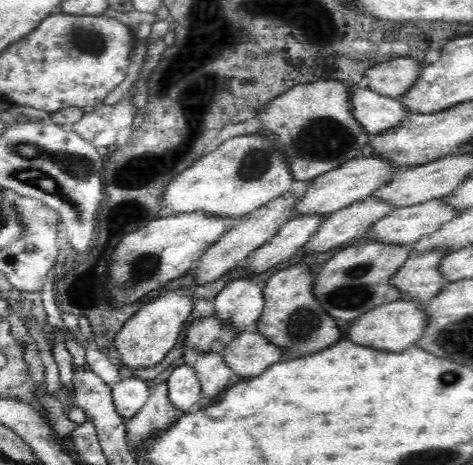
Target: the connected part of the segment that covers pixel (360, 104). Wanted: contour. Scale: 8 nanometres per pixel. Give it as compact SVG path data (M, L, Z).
M350 86L348 106L355 123L371 136L395 128L408 116L407 110L397 99L378 94L369 87Z

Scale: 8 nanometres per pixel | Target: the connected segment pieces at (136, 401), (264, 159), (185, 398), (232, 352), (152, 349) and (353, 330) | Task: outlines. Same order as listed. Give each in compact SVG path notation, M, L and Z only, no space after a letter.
M131 375L123 376L112 387L115 408L120 416L128 419L145 405L151 394L146 381Z
M239 134L234 138L226 139L217 149L214 149L214 152L202 156L188 170L171 178L161 196L161 204L163 204L161 208L169 214L206 214L207 218L240 219L256 208L283 196L285 192L290 190L300 192L302 188L303 184L295 182L291 172L287 170L283 155L279 154L266 138L256 137L254 134Z
M178 364L167 378L171 405L180 412L194 411L203 403L202 389L196 371L187 364Z
M255 329L238 333L230 344L223 348L225 366L242 378L254 378L266 372L275 362L282 362L283 351L268 343Z
M173 289L162 292L142 306L116 333L116 340L113 343L118 350L120 362L130 370L148 368L162 362L166 354L174 348L180 332L184 330L184 324L186 325L188 316L192 314L194 301L194 295L186 290Z
M406 298L370 309L366 314L354 319L354 324L348 330L348 340L359 346L366 346L379 351L402 352L412 345L416 345L423 335L423 308L427 303L414 303Z

